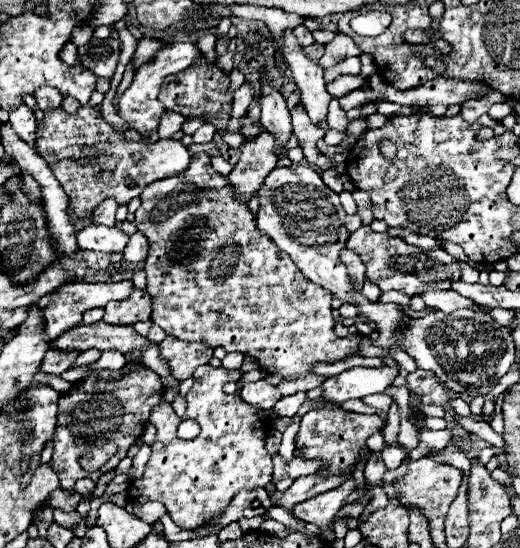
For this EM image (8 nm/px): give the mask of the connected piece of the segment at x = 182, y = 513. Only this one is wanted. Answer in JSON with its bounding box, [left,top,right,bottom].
[128,365,272,529]

